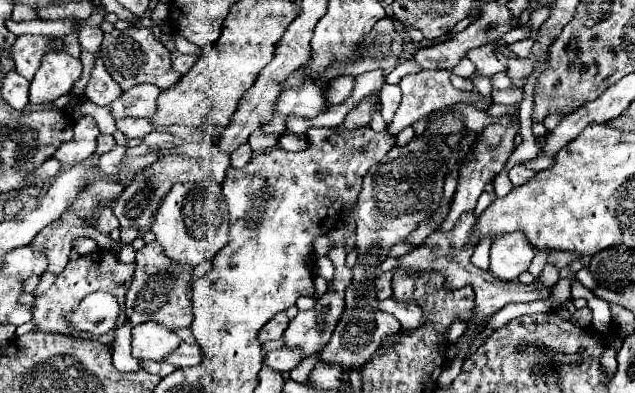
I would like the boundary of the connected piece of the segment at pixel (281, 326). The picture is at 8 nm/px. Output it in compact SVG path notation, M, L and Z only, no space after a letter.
M280 312L280 314L276 314L262 330L260 330L260 334L258 334L258 340L260 340L260 344L264 344L264 342L268 342L268 340L280 340L282 338L282 332L286 330L286 326L288 326L288 316L286 316L286 312Z

